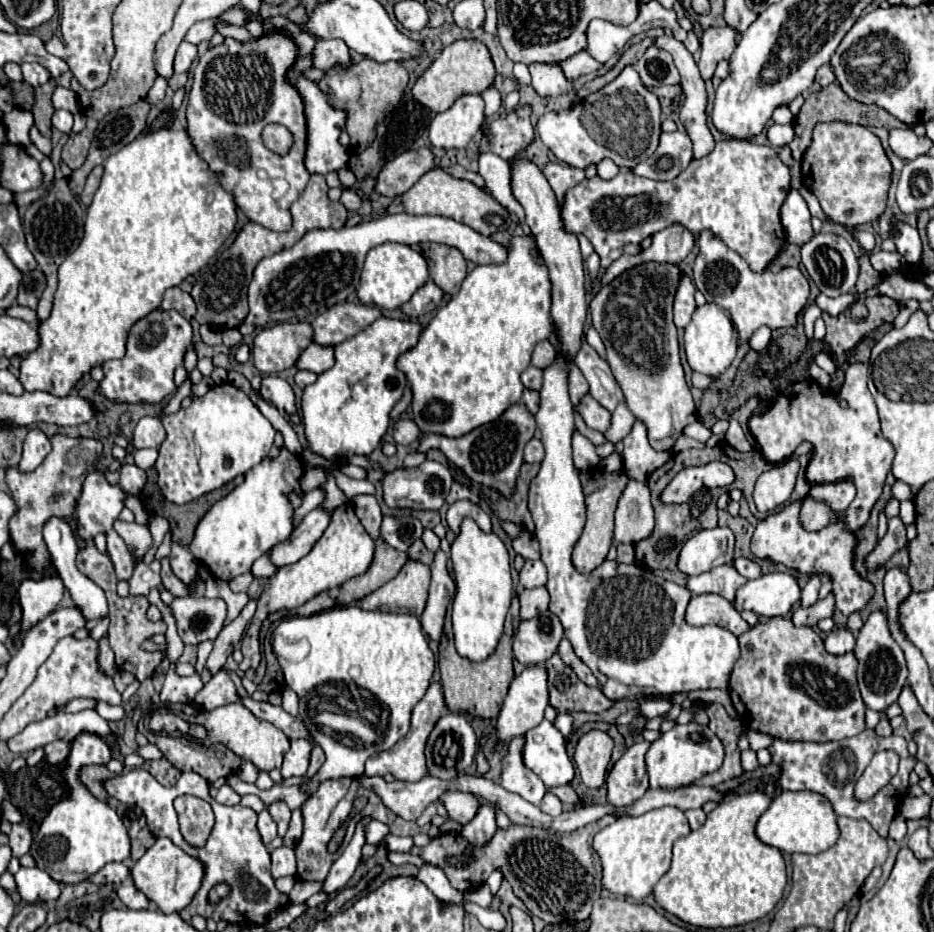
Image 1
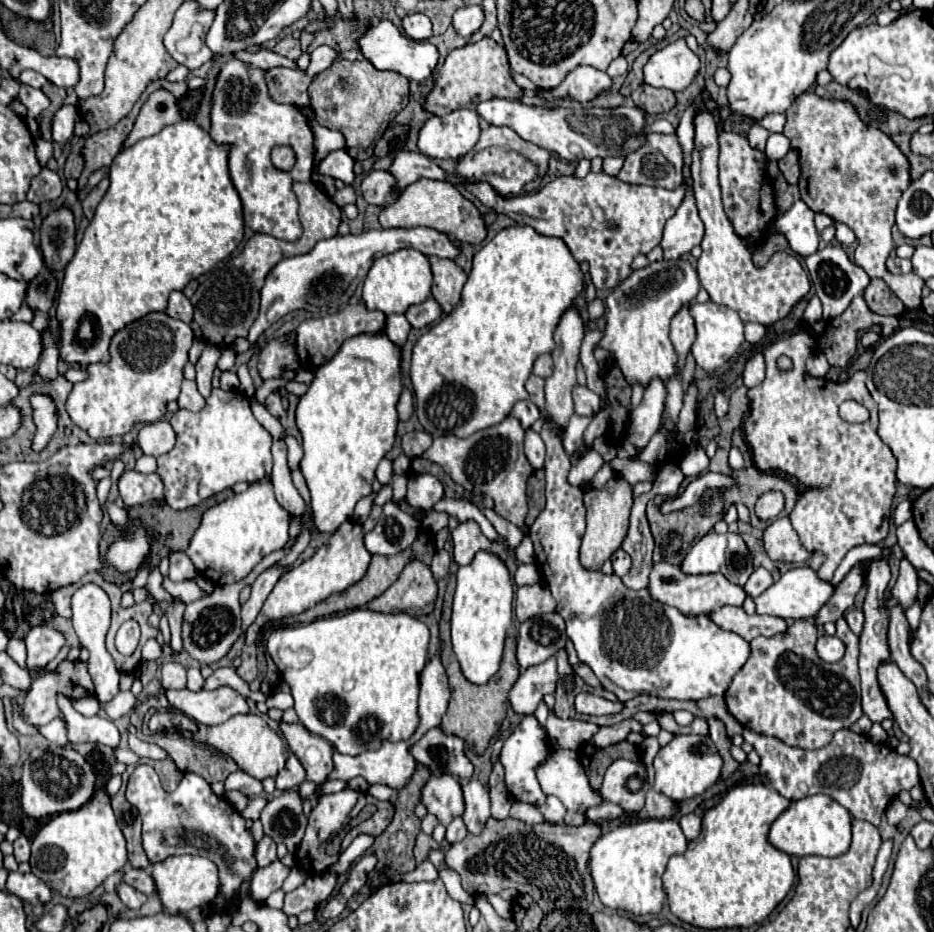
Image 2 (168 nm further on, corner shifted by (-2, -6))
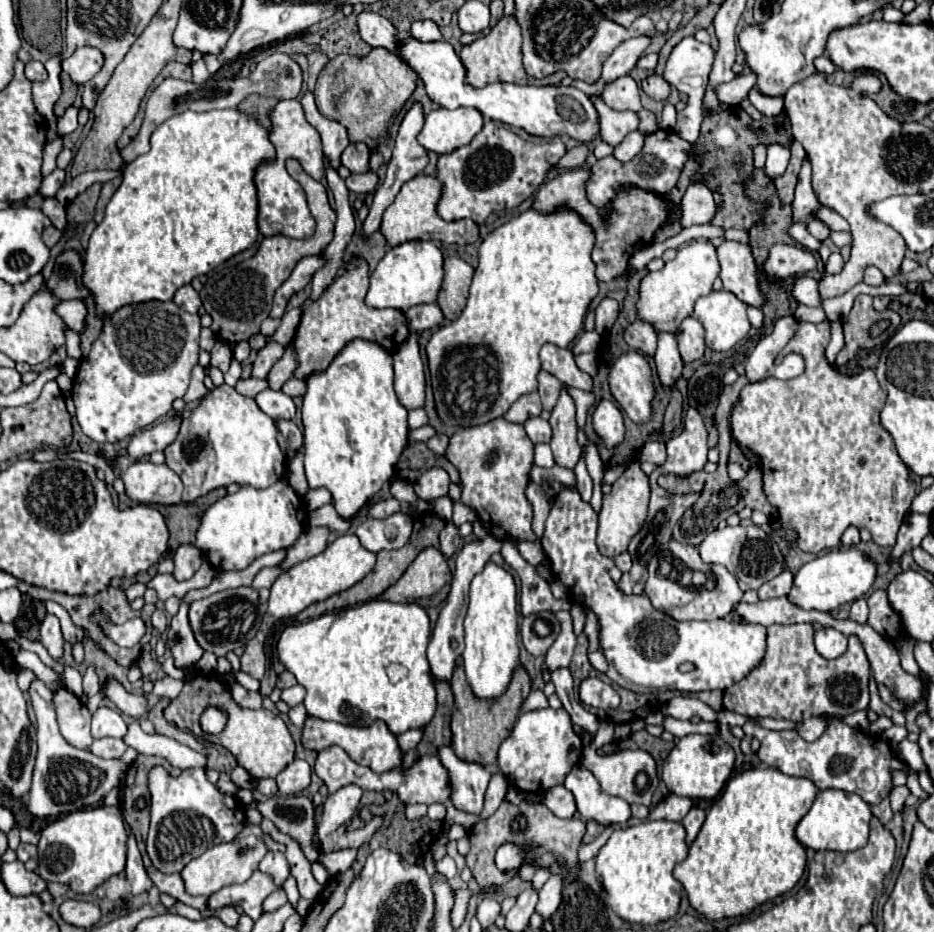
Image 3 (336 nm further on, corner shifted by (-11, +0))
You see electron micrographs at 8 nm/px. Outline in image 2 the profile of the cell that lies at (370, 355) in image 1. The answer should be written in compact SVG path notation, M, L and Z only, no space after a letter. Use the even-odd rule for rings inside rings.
M385 331L355 335L341 345L341 349L331 361L327 361L317 369L315 379L311 381L307 393L301 397L297 405L295 417L303 437L303 451L305 451L301 459L301 473L311 493L313 523L317 533L337 531L337 527L343 521L349 521L353 517L355 503L371 493L375 469L395 443L397 403L403 391L401 363L403 363L401 349L385 335Z

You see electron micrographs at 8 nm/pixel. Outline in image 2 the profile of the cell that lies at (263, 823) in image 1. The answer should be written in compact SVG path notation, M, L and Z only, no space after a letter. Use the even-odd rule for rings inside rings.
M263 835L263 839L257 843L257 853L255 853L255 857L257 857L257 865L259 865L259 867L265 867L265 865L269 865L273 859L277 859L277 855L275 855L275 841L273 841L269 835Z

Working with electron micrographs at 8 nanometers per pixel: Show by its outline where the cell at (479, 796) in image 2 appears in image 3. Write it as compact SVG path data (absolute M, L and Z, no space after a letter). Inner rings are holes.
M440 747L438 759L450 775L452 805L466 813L480 813L484 803L484 793L492 773L476 763L460 761L452 747Z

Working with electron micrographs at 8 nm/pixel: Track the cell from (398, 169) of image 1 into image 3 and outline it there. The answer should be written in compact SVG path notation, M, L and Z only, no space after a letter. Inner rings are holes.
M368 171L368 173L352 173L348 179L346 179L346 187L354 193L370 193L374 191L378 185L378 175L374 171Z

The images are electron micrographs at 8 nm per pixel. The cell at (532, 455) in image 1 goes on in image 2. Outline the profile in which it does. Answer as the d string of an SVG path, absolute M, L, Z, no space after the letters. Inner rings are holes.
M527 429L525 435L525 455L533 469L543 469L545 463L545 443L533 429Z

